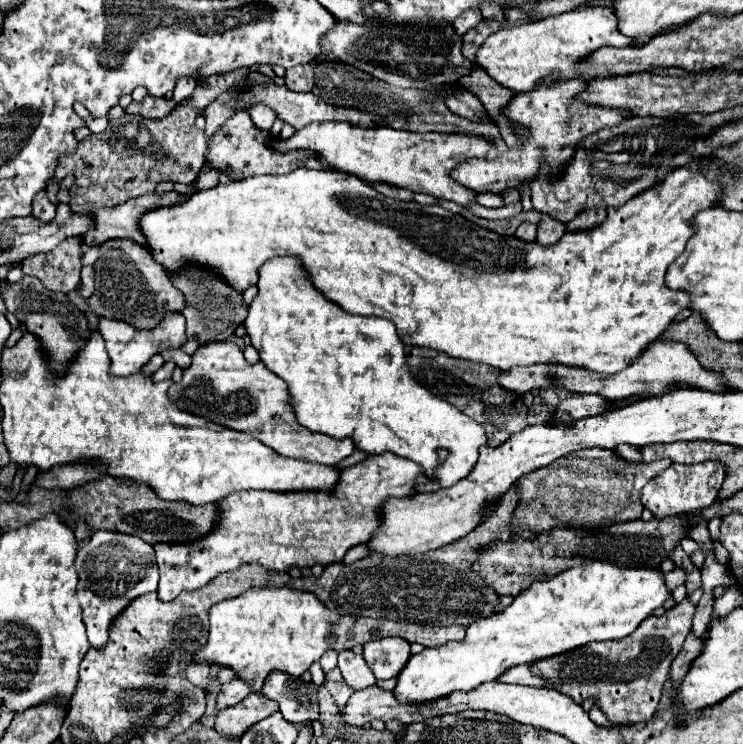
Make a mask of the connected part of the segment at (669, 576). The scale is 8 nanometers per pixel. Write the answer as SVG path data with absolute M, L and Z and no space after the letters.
M675 568L675 570L671 570L671 572L667 572L667 574L665 574L665 586L669 588L669 592L673 592L677 586L681 586L681 584L685 582L685 578L687 578L685 570Z

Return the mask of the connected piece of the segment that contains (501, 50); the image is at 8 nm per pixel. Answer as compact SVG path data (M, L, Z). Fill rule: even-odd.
M593 6L541 18L515 28L501 28L477 48L475 58L477 66L481 66L495 82L519 94L535 88L535 82L553 70L561 70L563 80L577 76L577 62L601 46L625 48L629 44L631 40L617 30L617 16L613 10L609 6Z

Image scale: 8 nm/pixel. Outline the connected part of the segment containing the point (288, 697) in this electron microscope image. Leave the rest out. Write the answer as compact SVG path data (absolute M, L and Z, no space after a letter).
M275 670L267 678L267 682L263 686L263 694L269 700L279 702L279 706L281 706L279 710L287 722L291 722L291 724L315 722L319 718L319 712L299 712L299 710L305 710L305 708L299 708L305 704L299 704L299 700L297 700L297 684L299 684L297 678Z

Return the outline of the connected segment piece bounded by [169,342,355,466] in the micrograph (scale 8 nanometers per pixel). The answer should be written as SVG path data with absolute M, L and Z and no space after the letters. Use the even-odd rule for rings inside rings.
M205 344L205 348L199 348L191 358L193 362L183 370L181 382L169 388L169 400L173 400L177 408L207 418L209 422L221 424L225 428L247 432L287 458L335 466L353 454L355 448L349 438L335 440L327 434L317 434L299 426L289 406L287 384L277 374L269 372L263 362L247 364L237 344Z

